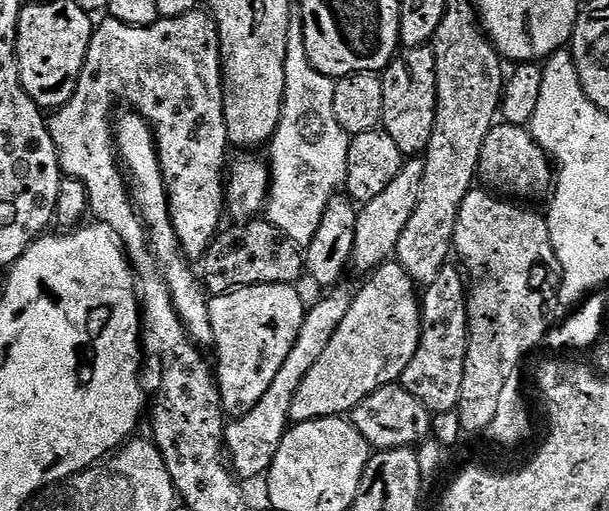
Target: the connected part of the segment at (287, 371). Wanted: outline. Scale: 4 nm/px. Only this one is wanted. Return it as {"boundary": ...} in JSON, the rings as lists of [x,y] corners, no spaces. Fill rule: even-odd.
{"boundary":[[[338,285],[327,290],[323,294],[326,296],[315,307],[313,304],[307,310],[304,325],[300,325],[300,337],[296,337],[296,345],[292,345],[292,353],[288,353],[284,365],[280,365],[280,373],[276,373],[268,393],[260,397],[256,409],[227,422],[224,432],[224,451],[228,456],[229,466],[239,480],[247,481],[246,479],[254,479],[257,475],[262,477],[269,472],[276,457],[276,449],[280,449],[280,441],[284,441],[292,423],[290,417],[292,397],[298,392],[300,381],[308,377],[308,369],[312,369],[312,365],[320,361],[324,349],[328,349],[328,341],[332,341],[336,329],[340,329],[340,321],[344,321],[344,313],[348,313],[352,305],[356,291],[353,286],[351,288],[346,286]]]}

